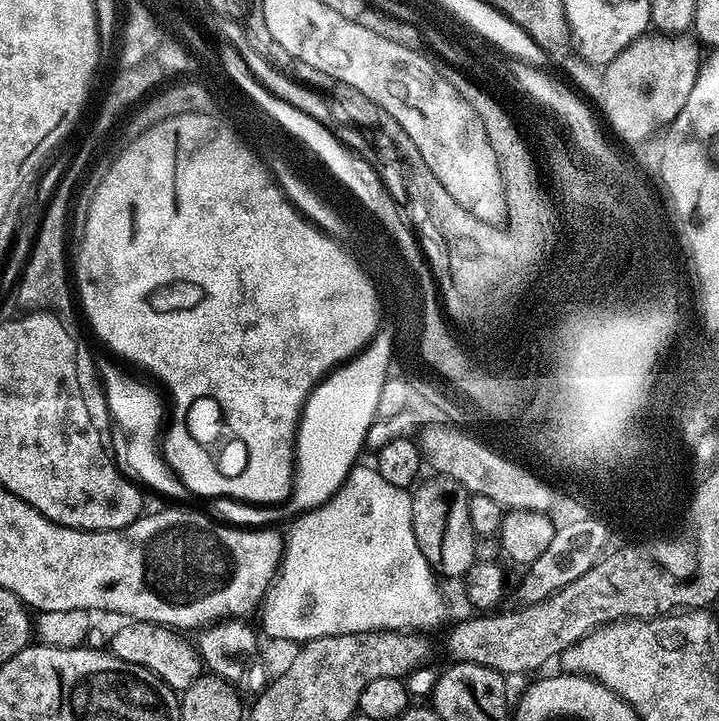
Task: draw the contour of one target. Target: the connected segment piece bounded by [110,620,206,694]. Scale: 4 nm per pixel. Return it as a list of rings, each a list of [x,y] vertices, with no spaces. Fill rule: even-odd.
[[[132,620],[118,634],[114,634],[110,651],[112,655],[122,658],[131,664],[150,670],[159,680],[166,682],[177,693],[184,693],[187,688],[205,671],[206,665],[200,659],[195,643],[183,640],[181,633],[171,626],[151,624],[148,620]]]

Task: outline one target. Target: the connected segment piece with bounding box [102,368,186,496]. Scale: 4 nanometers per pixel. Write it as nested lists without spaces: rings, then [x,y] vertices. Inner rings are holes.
[[[108,368],[105,372],[103,369],[102,383],[111,423],[115,427],[120,427],[124,431],[125,438],[128,439],[124,456],[128,459],[129,466],[136,471],[135,479],[141,485],[149,484],[154,491],[161,492],[164,496],[185,495],[184,483],[169,468],[167,460],[162,455],[161,445],[158,443],[162,436],[162,425],[166,420],[166,408],[164,412],[163,406],[160,405],[159,394],[136,380],[124,380],[123,374],[116,368]]]

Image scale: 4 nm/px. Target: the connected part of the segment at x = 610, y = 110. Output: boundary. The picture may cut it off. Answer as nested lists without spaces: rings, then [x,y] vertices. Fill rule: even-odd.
[[[645,34],[624,48],[624,53],[616,57],[616,64],[609,62],[612,69],[608,69],[599,94],[612,124],[628,140],[641,141],[649,132],[662,128],[663,122],[676,117],[686,98],[690,98],[700,72],[702,48],[695,39],[688,38],[684,34]]]

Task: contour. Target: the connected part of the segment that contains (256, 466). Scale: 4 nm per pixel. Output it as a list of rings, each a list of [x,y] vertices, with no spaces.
[[[180,114],[178,118],[168,118],[127,142],[129,144],[121,150],[120,157],[101,178],[100,191],[92,196],[92,207],[88,210],[92,216],[84,220],[84,241],[80,244],[80,253],[74,256],[74,284],[78,289],[78,304],[83,319],[84,316],[88,319],[97,338],[114,355],[157,376],[168,387],[173,400],[171,403],[175,407],[189,405],[192,396],[217,396],[219,404],[224,404],[230,413],[232,428],[240,431],[250,449],[248,473],[230,482],[225,495],[257,506],[283,505],[292,494],[296,473],[296,435],[308,396],[329,372],[367,347],[375,335],[376,300],[370,298],[368,280],[360,276],[354,260],[348,260],[348,256],[344,256],[344,252],[340,252],[339,246],[326,238],[326,234],[320,234],[319,230],[304,224],[292,213],[293,207],[274,186],[269,165],[263,164],[255,151],[231,127],[227,128],[216,114]]]

